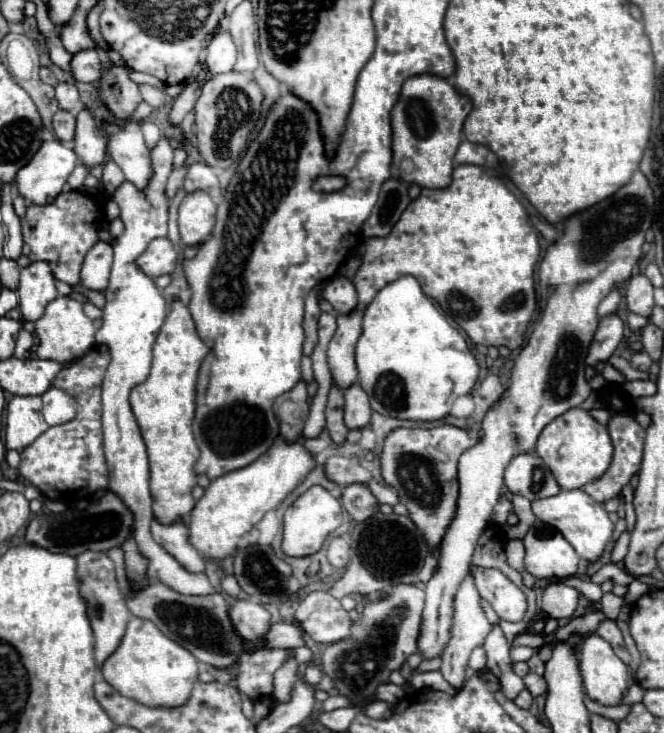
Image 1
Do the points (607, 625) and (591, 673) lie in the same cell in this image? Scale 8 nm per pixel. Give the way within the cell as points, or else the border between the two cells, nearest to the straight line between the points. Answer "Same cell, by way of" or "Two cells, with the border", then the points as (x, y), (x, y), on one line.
Two cells, with the border (595, 634), (602, 637), (602, 639), (605, 639), (612, 646), (614, 653), (616, 653), (616, 655), (628, 666)

